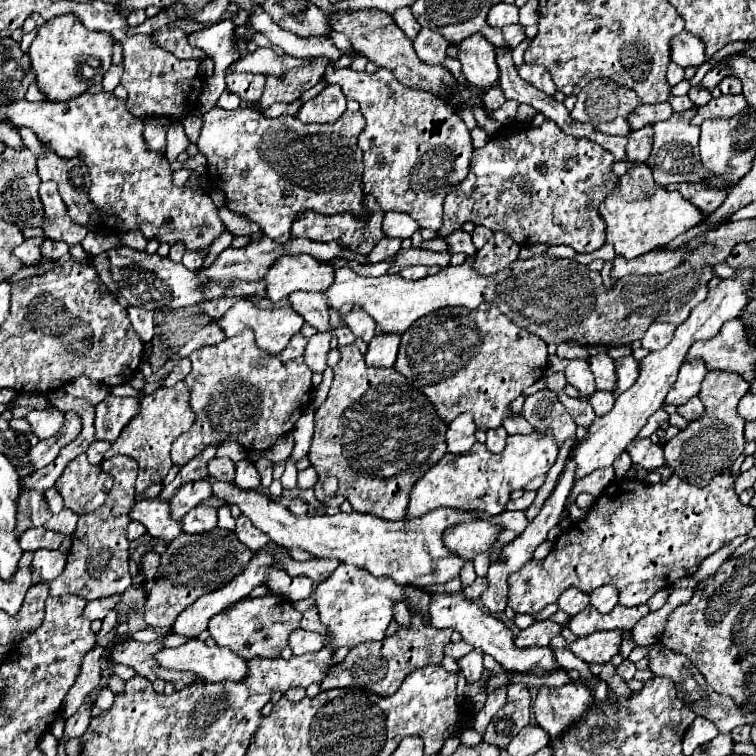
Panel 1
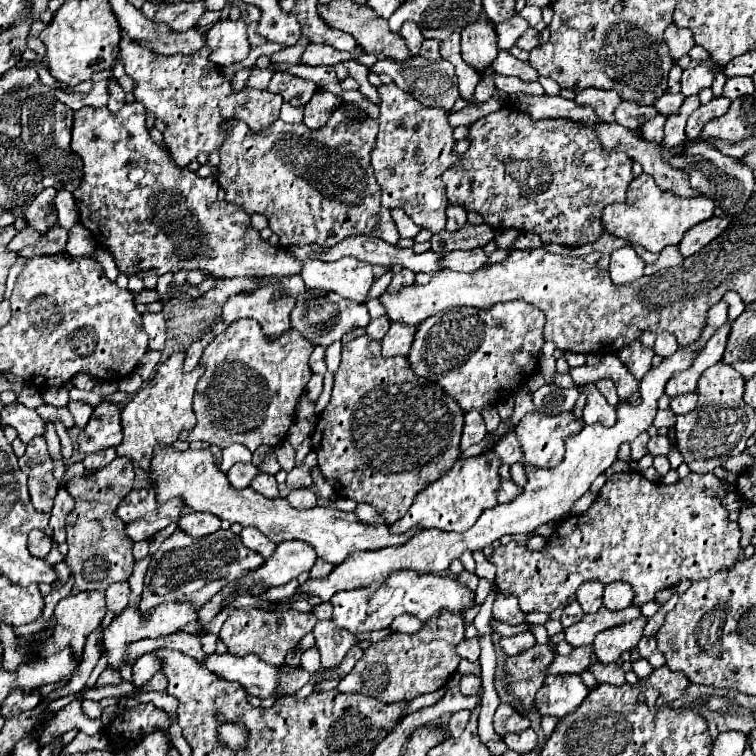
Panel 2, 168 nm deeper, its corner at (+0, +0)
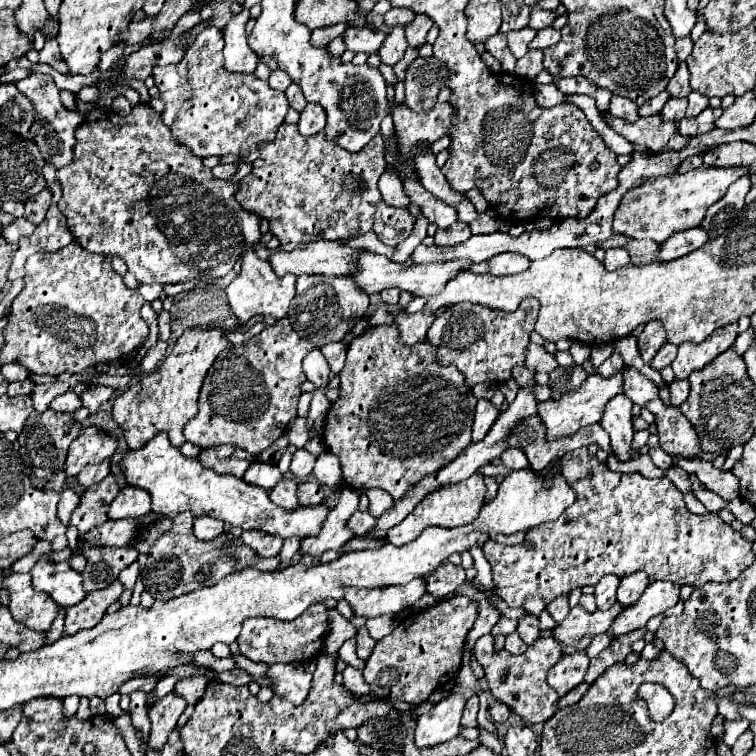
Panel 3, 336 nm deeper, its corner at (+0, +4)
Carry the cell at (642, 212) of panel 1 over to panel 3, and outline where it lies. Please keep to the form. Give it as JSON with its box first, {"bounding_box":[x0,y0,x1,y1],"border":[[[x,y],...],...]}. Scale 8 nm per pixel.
{"bounding_box":[614,166,750,244],"border":[[[700,166],[696,170],[690,170],[686,174],[674,174],[674,176],[658,176],[650,178],[646,184],[630,190],[616,214],[614,214],[614,232],[630,236],[630,238],[652,238],[654,242],[662,244],[666,238],[680,230],[696,228],[700,226],[704,212],[708,206],[718,202],[728,186],[736,182],[742,176],[750,176],[750,168],[734,166],[734,168],[710,168]]]}

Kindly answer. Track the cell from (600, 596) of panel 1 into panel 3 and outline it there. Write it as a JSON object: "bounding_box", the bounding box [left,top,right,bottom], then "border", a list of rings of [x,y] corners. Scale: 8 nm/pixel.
{"bounding_box":[618,572,650,606],"border":[[[634,572],[634,574],[626,576],[626,578],[622,578],[620,588],[618,588],[618,602],[622,606],[634,604],[644,594],[644,590],[646,590],[648,584],[650,584],[650,580],[642,572]]]}

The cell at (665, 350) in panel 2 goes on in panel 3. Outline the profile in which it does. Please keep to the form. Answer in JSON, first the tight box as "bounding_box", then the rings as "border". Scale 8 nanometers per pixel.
{"bounding_box":[650,342,676,372],"border":[[[666,342],[666,344],[656,352],[656,356],[654,356],[654,360],[650,362],[650,366],[660,372],[662,368],[670,366],[670,364],[674,362],[674,358],[676,358],[676,346],[670,344],[670,342]]]}

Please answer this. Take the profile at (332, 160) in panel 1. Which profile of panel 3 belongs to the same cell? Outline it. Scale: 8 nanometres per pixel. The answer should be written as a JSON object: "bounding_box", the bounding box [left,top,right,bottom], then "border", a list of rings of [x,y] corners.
{"bounding_box":[236,124,412,252],"border":[[[282,124],[276,140],[264,144],[260,152],[252,174],[240,182],[236,200],[246,212],[270,222],[282,250],[290,252],[314,240],[350,240],[366,232],[374,232],[388,246],[398,246],[412,234],[410,210],[388,206],[378,190],[378,178],[386,170],[380,134],[358,154],[350,154],[326,140],[324,132],[305,137],[296,124]]]}

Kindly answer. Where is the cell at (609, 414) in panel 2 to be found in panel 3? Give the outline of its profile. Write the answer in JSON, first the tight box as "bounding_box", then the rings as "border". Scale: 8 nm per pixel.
{"bounding_box":[600,394,634,462],"border":[[[624,394],[612,398],[604,410],[600,426],[610,434],[612,452],[618,460],[628,462],[632,454],[632,440],[634,440],[634,426],[632,426],[632,402]]]}

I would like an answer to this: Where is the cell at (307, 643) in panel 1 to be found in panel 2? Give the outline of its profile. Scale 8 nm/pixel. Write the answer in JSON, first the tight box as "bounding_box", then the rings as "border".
{"bounding_box":[302,646,320,672],"border":[[[312,646],[308,650],[302,652],[302,666],[308,670],[308,672],[314,672],[320,668],[320,654],[318,654],[318,648]]]}

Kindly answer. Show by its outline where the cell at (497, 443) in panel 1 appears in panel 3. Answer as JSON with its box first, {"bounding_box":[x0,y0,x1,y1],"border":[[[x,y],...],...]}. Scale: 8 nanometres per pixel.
{"bounding_box":[502,448,528,470],"border":[[[508,448],[502,452],[502,464],[508,468],[508,470],[522,470],[522,468],[528,468],[528,458],[522,454],[520,448]]]}

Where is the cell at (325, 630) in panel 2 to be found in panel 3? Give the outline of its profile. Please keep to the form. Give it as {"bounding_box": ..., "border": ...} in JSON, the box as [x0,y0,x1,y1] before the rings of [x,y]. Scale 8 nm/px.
{"bounding_box":[342,666,370,696],"border":[[[348,666],[342,674],[344,674],[344,688],[346,688],[346,690],[350,690],[350,692],[354,692],[354,694],[362,694],[362,696],[364,696],[364,694],[370,694],[370,686],[364,682],[360,670]]]}

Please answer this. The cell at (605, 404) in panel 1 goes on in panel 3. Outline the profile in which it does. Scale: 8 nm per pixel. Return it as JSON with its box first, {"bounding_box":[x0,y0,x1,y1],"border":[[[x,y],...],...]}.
{"bounding_box":[598,354,624,378],"border":[[[612,354],[608,360],[604,360],[600,366],[598,366],[598,374],[600,376],[604,376],[604,378],[608,378],[608,376],[614,376],[616,372],[620,372],[622,370],[622,366],[624,366],[624,362],[622,362],[622,356],[620,354]]]}

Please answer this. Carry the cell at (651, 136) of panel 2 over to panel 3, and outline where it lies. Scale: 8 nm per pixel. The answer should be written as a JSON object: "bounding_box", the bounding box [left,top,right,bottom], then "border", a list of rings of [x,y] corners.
{"bounding_box":[662,98,688,120],"border":[[[670,98],[666,102],[666,106],[662,108],[662,116],[666,120],[682,120],[686,116],[686,108],[688,108],[688,98]]]}

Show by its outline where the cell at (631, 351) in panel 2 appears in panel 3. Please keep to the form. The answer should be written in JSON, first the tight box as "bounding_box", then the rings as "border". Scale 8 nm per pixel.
{"bounding_box":[638,320,666,364],"border":[[[658,320],[648,322],[638,336],[638,350],[640,350],[642,360],[648,364],[654,358],[654,354],[662,348],[664,342],[666,342],[666,330],[664,330],[662,322],[658,322]]]}

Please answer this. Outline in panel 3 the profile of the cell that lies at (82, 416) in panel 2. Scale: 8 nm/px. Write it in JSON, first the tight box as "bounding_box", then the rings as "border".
{"bounding_box":[82,386,114,412],"border":[[[90,386],[84,394],[82,394],[82,404],[90,410],[90,412],[96,412],[100,408],[102,402],[106,402],[110,396],[114,394],[114,388],[108,388],[108,386]]]}

